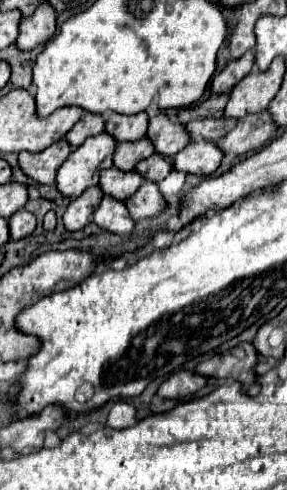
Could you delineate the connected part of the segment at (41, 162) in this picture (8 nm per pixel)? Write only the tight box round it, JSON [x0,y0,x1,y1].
[18,139,72,185]

